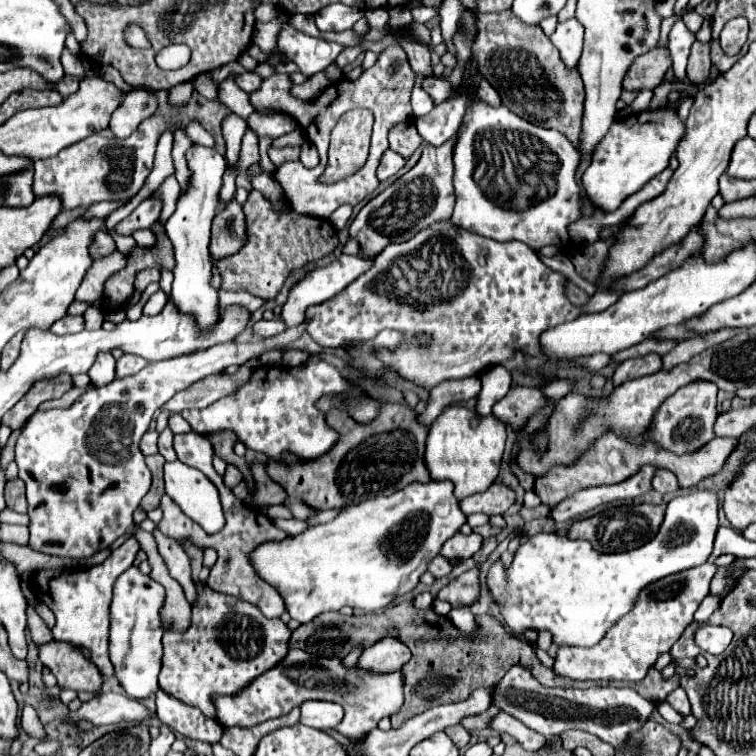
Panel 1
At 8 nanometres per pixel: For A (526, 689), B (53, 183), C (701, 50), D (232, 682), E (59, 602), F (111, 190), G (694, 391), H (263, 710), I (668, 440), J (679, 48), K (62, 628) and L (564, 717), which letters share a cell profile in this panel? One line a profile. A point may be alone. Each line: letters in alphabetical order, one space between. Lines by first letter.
A L
B F
C
D
E K
G I
H
J

